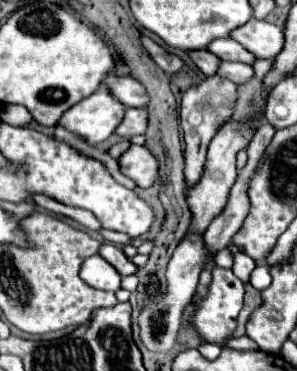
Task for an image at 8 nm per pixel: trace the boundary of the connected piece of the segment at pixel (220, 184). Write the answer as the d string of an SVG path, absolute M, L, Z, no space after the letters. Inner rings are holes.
M235 123L225 125L215 139L209 143L209 151L207 151L207 163L205 163L205 175L203 179L197 183L197 187L193 187L187 193L187 201L189 201L189 209L193 211L193 221L189 231L199 231L203 233L207 229L207 225L211 223L213 217L217 217L221 213L221 209L225 207L225 199L229 195L229 187L233 185L235 177L237 177L237 169L235 169L235 155L237 151L245 149L247 143L253 137L253 129L243 129L237 131L239 127Z

